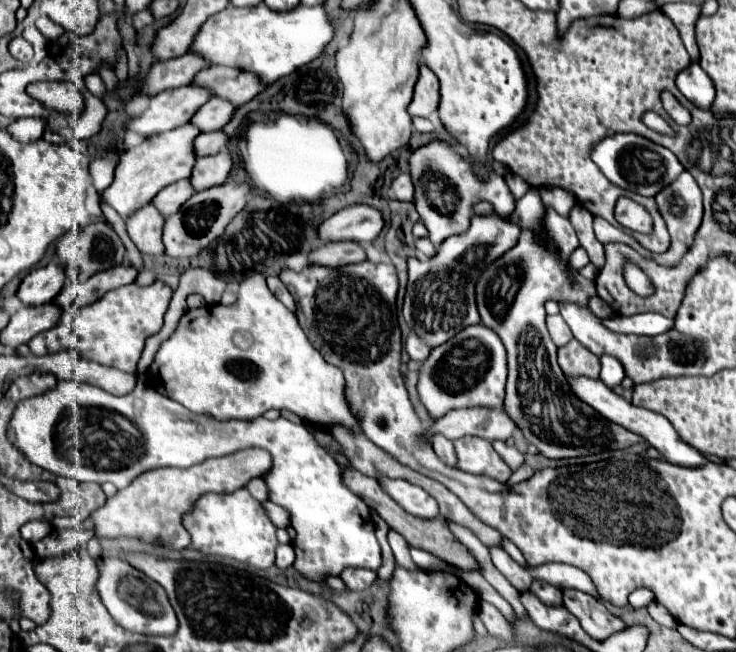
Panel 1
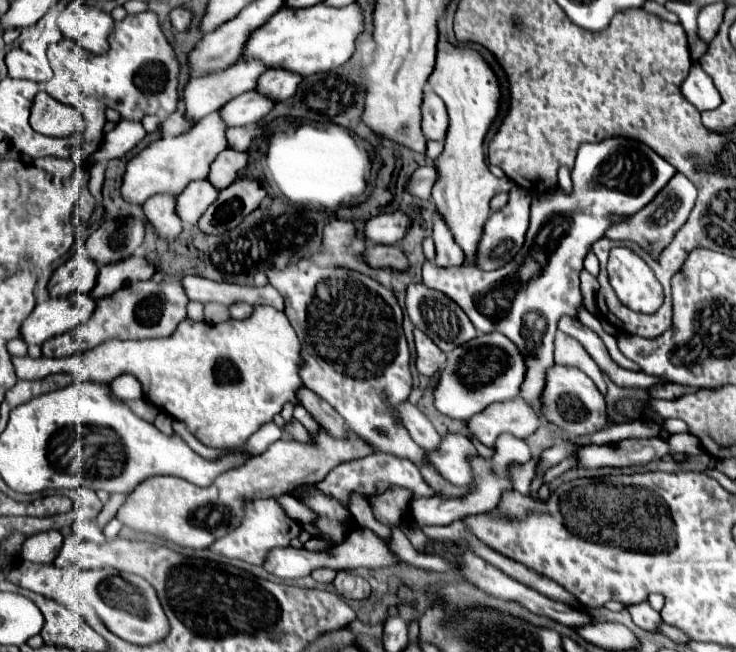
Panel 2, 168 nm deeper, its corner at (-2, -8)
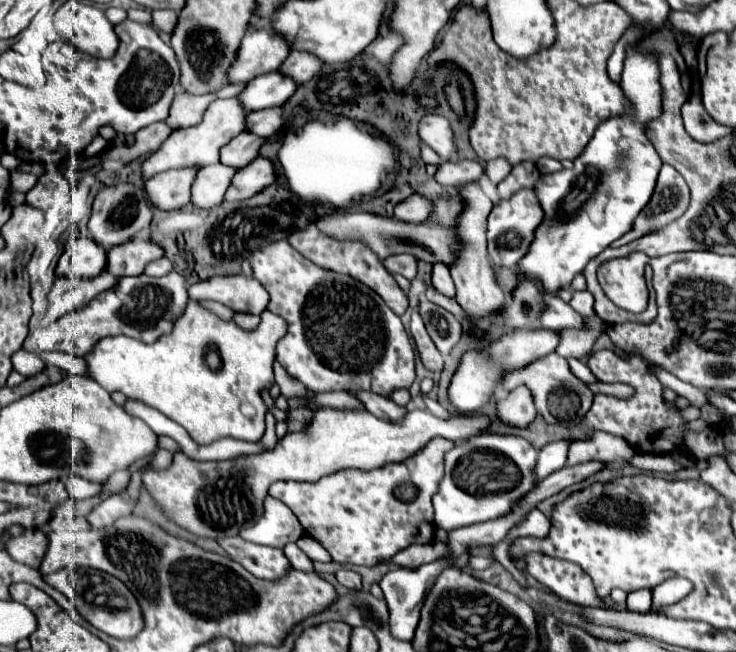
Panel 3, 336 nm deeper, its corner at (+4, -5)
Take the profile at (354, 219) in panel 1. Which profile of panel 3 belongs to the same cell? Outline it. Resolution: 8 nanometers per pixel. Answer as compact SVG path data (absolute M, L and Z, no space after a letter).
M413 194L411 198L407 198L405 202L397 204L395 208L395 218L403 220L403 222L423 222L431 216L435 204L419 194Z

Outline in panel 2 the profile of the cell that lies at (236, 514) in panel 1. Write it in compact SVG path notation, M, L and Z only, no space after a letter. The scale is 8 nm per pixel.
M255 499L255 501L249 501L243 511L245 511L245 515L243 515L241 525L237 529L233 529L229 535L217 539L209 547L209 551L219 553L219 555L229 557L229 559L241 559L241 561L247 561L251 565L263 567L263 563L267 561L267 555L269 555L271 549L287 547L289 541L299 535L301 525L295 519L291 519L273 499Z

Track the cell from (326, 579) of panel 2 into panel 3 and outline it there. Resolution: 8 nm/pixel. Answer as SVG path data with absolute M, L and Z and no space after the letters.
M296 543L287 544L283 548L283 552L285 552L285 556L289 559L291 568L295 568L295 570L303 570L303 572L313 570L313 562L305 556L305 552L301 552L301 550L297 548Z

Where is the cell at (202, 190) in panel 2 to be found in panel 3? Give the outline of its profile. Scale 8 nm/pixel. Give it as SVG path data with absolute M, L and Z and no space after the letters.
M225 164L205 166L199 170L199 178L195 178L195 186L191 190L191 202L199 208L213 208L223 202L235 172L237 168L229 168Z

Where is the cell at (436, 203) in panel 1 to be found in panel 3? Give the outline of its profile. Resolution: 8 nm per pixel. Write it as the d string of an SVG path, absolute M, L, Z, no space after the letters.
M439 262L433 266L433 288L435 288L437 292L441 292L443 296L449 296L449 298L455 296L455 284L453 284L453 280L451 280L451 274L449 274L449 270L447 270L443 264L439 264Z

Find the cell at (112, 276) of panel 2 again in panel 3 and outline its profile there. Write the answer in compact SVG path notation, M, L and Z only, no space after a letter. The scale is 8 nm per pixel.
M133 238L131 242L125 242L123 246L113 246L107 254L107 272L115 274L117 278L123 276L139 276L143 274L143 268L161 258L163 248L149 240L149 238Z

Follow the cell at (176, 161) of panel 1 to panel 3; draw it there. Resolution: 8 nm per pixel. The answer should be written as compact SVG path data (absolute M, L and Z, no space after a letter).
M227 98L227 100L213 100L209 104L209 108L203 114L203 120L197 126L191 128L183 128L183 130L173 130L171 138L167 138L167 142L163 142L163 146L151 154L145 164L143 164L143 176L151 178L157 172L165 172L165 170L173 170L173 168L183 168L183 166L209 166L209 164L217 164L219 162L219 150L237 134L241 134L245 130L245 118L247 118L247 110L243 108L243 104L239 102L239 98Z

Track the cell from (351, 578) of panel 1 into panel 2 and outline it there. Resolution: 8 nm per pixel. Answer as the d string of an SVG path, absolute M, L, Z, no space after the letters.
M337 571L333 585L335 591L345 599L365 599L369 597L369 589L371 589L363 577L349 571Z

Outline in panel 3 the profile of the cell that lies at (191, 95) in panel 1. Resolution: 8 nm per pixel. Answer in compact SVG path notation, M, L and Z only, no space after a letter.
M273 28L249 30L241 42L239 58L235 58L235 66L231 66L231 84L249 82L261 74L279 70L289 52L289 42Z

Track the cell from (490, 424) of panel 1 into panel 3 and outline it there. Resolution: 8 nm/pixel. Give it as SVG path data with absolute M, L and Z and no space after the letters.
M519 386L519 388L511 390L503 400L497 402L497 414L503 422L507 422L511 426L525 428L527 424L531 424L533 418L537 416L537 412L535 412L533 396L531 396L529 388Z

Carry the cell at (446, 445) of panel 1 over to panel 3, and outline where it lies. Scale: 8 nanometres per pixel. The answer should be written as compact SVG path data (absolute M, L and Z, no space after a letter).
M351 392L367 412L371 412L373 416L377 418L383 418L383 420L395 420L395 418L403 418L403 414L407 414L405 408L397 406L393 400L387 400L375 392Z

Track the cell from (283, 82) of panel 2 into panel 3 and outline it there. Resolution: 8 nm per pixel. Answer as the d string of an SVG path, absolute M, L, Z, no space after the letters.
M291 50L291 54L287 56L287 60L283 62L283 66L279 70L283 74L295 78L297 84L303 84L303 82L309 82L315 74L319 74L321 68L323 68L323 60L317 58L315 54Z

